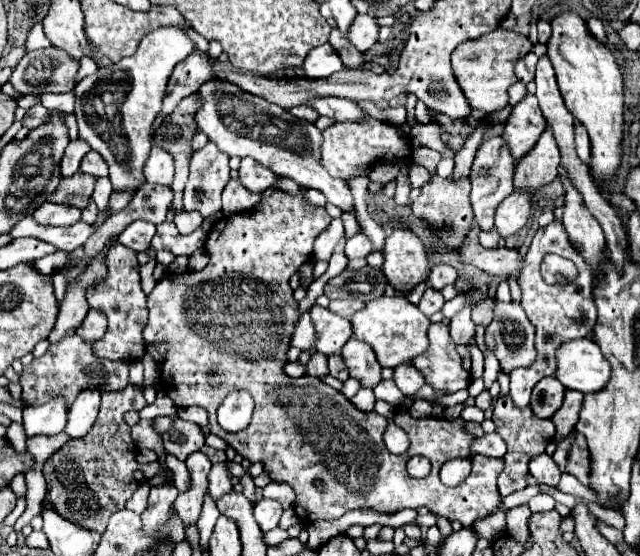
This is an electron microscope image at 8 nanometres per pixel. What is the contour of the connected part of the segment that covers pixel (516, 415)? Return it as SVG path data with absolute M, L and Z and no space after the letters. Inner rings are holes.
M500 397L496 407L494 407L494 417L492 421L496 423L496 433L506 441L508 445L508 453L504 455L504 471L500 473L498 477L498 491L502 497L510 495L512 491L518 491L518 489L524 489L526 487L526 473L528 473L528 461L534 457L534 455L540 455L548 443L554 441L554 423L550 419L542 421L538 417L534 417L532 409L526 407L526 409L518 409L510 397Z

